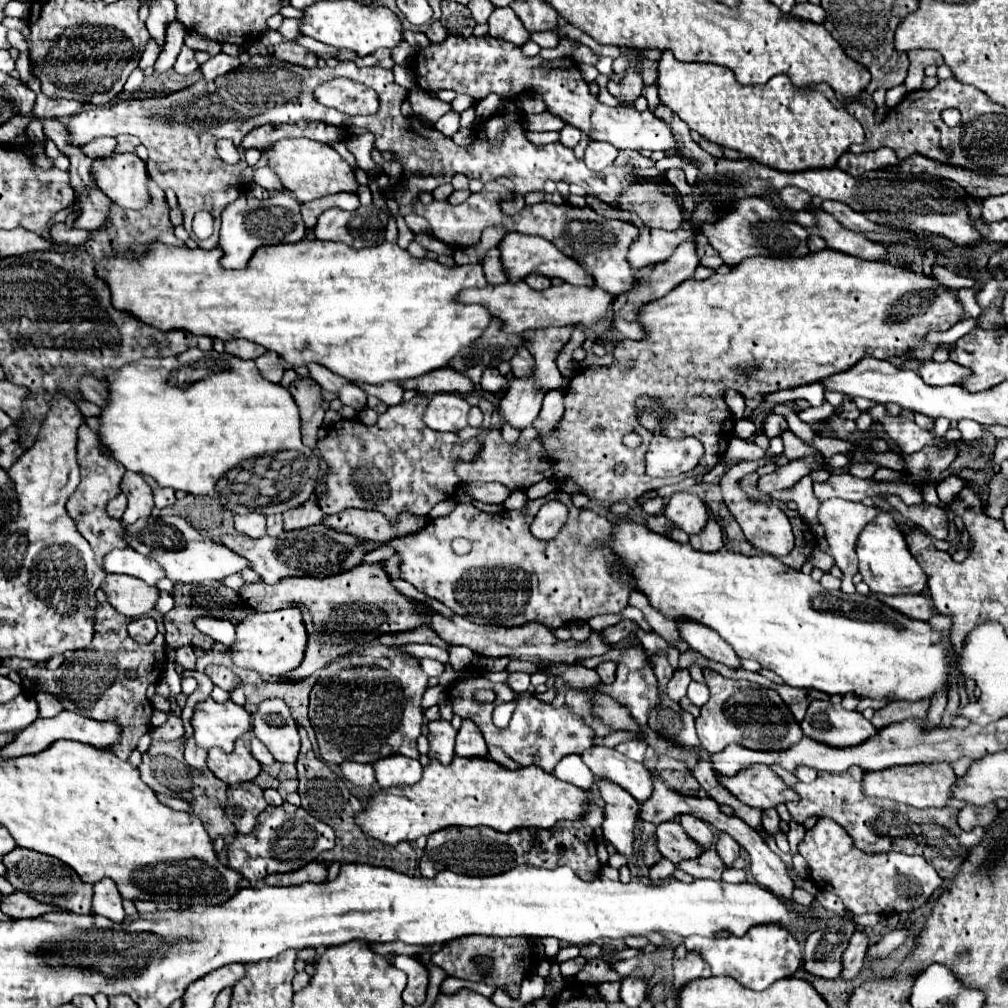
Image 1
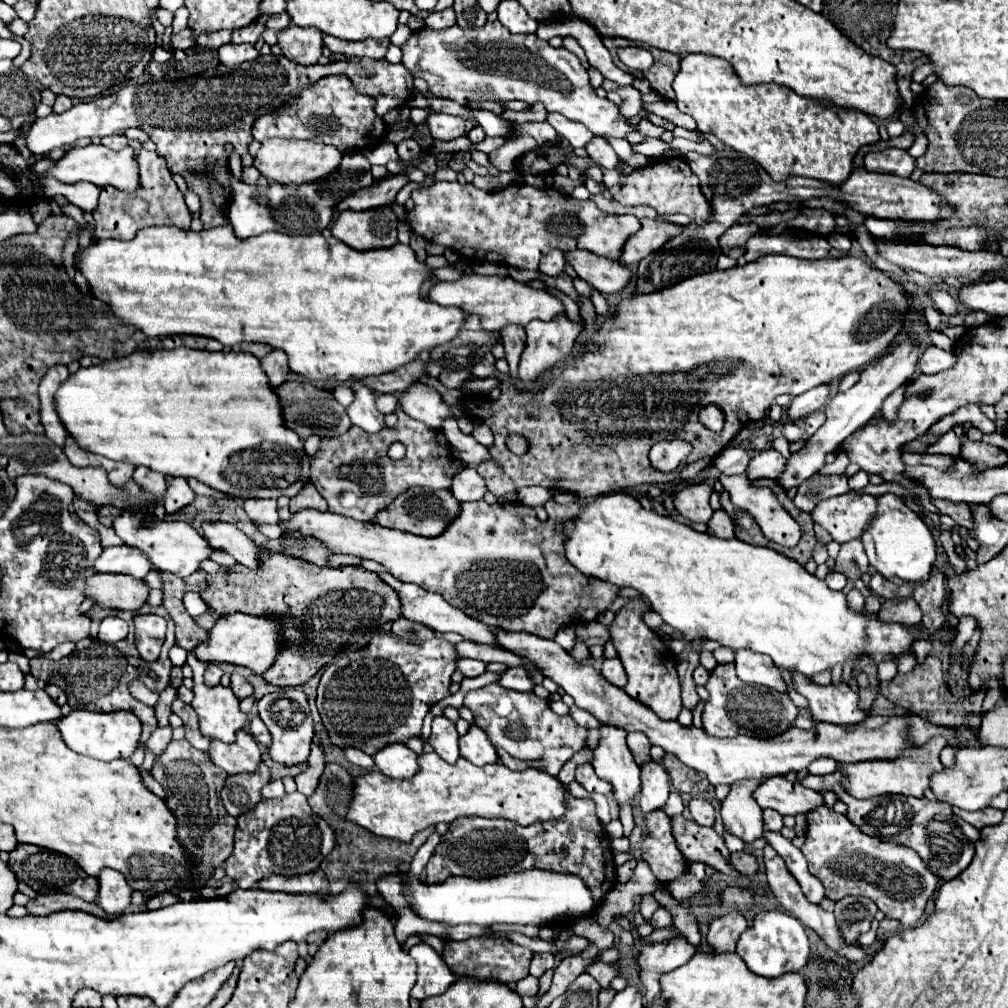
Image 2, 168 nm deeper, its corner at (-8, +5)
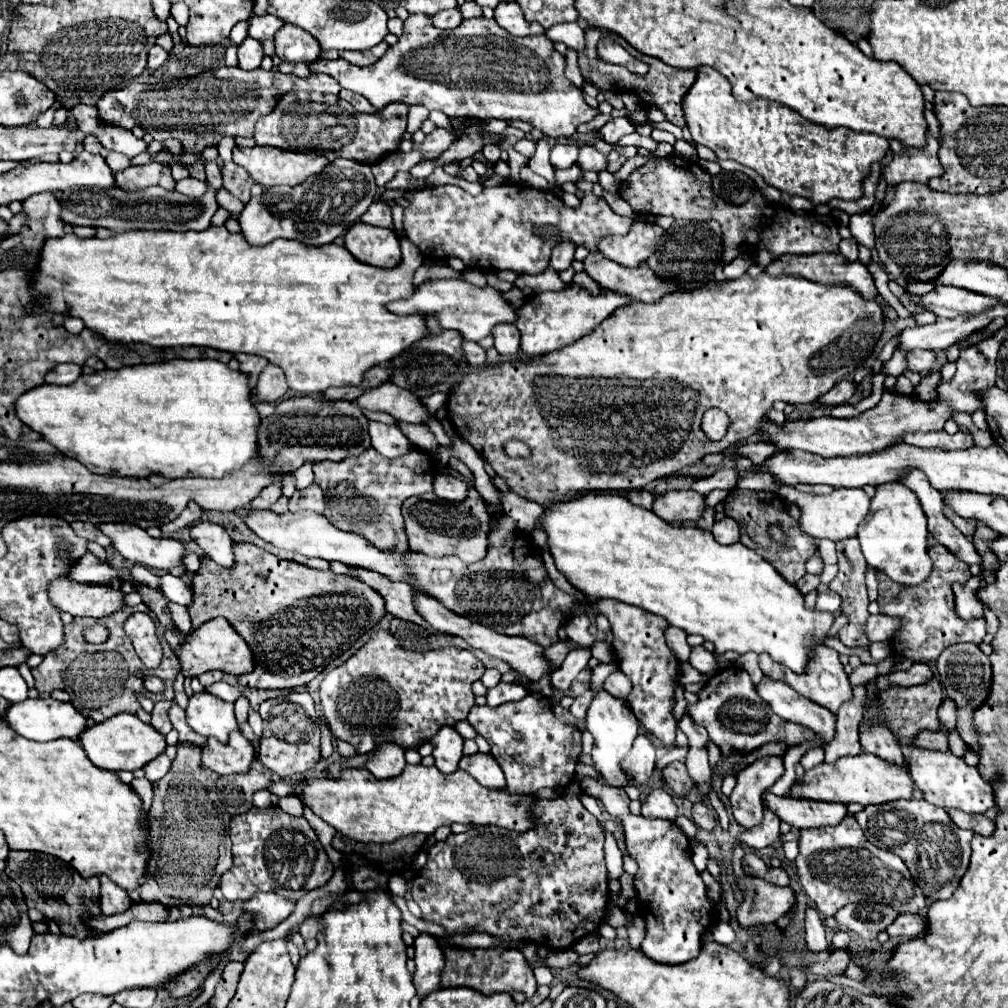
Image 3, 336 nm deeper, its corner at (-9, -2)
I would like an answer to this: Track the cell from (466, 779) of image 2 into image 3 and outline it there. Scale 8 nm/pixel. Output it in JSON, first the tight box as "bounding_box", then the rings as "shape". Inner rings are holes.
{"bounding_box":[299,764,535,844],"shape":[[[407,764],[403,774],[389,778],[389,780],[379,780],[375,778],[367,768],[347,768],[343,770],[339,780],[329,780],[325,772],[311,774],[307,776],[309,786],[299,788],[299,798],[303,800],[305,806],[309,806],[319,818],[323,818],[327,824],[331,824],[339,834],[363,842],[363,844],[387,844],[395,842],[401,836],[413,836],[413,834],[433,834],[439,826],[451,826],[453,822],[459,824],[495,824],[503,826],[507,830],[515,832],[527,832],[533,828],[533,804],[535,804],[535,794],[531,796],[519,796],[519,794],[509,794],[507,788],[503,790],[489,790],[483,788],[471,774],[457,770],[449,776],[441,774],[437,766],[423,766],[423,764]]]}

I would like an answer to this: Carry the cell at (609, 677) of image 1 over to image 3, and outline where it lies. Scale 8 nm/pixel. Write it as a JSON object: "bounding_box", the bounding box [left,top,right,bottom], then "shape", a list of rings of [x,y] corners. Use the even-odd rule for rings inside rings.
{"bounding_box":[605,670,631,698],"shape":[[[615,670],[607,676],[605,680],[605,690],[611,694],[611,696],[617,696],[617,698],[627,698],[627,694],[631,692],[631,680],[627,680],[627,676],[623,676],[621,670]]]}

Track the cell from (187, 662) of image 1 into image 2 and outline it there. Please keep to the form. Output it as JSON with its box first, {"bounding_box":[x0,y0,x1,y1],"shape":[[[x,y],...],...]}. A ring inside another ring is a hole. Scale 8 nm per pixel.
{"bounding_box":[186,651,248,743],"shape":[[[189,651],[186,664],[188,664],[193,671],[193,687],[194,701],[190,703],[192,709],[196,711],[198,715],[198,723],[200,723],[200,733],[210,737],[210,739],[220,739],[224,743],[232,743],[234,737],[236,737],[236,731],[242,729],[246,723],[248,723],[248,715],[244,715],[238,707],[238,699],[234,697],[232,689],[230,687],[222,687],[222,685],[216,685],[216,687],[206,687],[204,685],[204,672],[207,664],[202,663],[194,657],[194,654]]]}

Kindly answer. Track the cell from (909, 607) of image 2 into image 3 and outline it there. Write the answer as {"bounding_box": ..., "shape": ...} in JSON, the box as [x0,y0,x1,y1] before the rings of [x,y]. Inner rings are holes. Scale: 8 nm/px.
{"bounding_box":[865,614,901,642],"shape":[[[877,614],[877,616],[869,616],[865,628],[867,628],[867,638],[871,642],[893,642],[901,624],[899,618]]]}

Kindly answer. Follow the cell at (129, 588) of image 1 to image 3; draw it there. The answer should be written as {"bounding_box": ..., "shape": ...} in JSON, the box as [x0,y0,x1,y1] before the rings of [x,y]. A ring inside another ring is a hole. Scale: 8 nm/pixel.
{"bounding_box":[49,580,125,616],"shape":[[[53,580],[49,588],[53,606],[71,616],[111,616],[125,608],[125,594],[109,584],[75,584],[75,580]]]}

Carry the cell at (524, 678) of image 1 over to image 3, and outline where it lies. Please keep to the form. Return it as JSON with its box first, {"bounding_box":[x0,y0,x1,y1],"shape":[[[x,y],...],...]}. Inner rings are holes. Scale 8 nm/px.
{"bounding_box":[487,682,527,706],"shape":[[[499,682],[497,686],[487,690],[487,704],[489,706],[499,706],[505,702],[517,702],[523,700],[527,696],[527,688],[521,684],[507,684],[507,682]]]}

